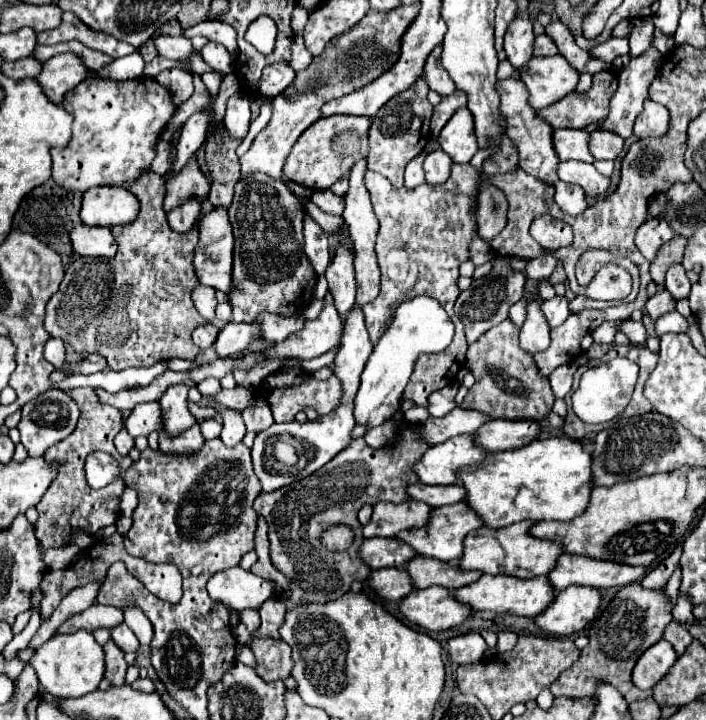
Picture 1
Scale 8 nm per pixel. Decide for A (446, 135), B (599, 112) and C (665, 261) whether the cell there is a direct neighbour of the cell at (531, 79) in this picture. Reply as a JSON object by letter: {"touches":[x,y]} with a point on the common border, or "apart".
{"A":"apart","B":{"touches":[557,101]},"C":"apart"}

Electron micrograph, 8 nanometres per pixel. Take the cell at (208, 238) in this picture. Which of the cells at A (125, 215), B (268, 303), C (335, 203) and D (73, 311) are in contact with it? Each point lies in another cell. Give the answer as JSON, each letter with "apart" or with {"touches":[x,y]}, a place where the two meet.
{"A":"apart","B":{"touches":[232,252]},"C":"apart","D":{"touches":[193,253]}}

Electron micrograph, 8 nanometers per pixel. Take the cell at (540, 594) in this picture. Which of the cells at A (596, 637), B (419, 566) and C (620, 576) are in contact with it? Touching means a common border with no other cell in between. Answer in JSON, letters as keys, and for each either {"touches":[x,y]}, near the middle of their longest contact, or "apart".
{"A":"apart","B":{"touches":[468,584]},"C":{"touches":[550,584]}}

